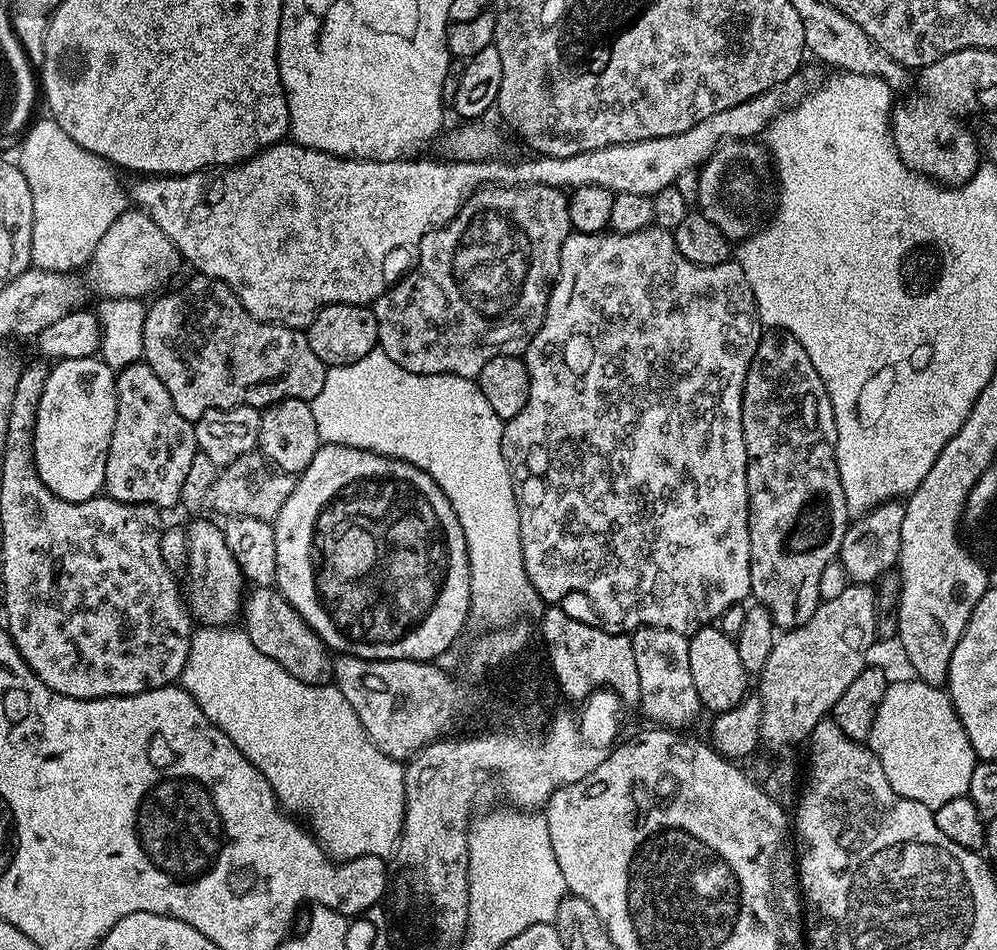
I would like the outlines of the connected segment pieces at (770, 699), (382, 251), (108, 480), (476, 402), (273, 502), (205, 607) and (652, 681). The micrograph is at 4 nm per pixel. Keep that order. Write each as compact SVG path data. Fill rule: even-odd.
M851 583L841 594L823 599L809 620L800 627L787 629L775 637L772 650L758 673L756 695L762 702L761 743L778 748L792 742L803 743L814 726L825 719L838 698L860 672L867 667L868 654L877 641L877 591L873 585Z
M793 78L784 81L783 84L772 88L769 92L758 94L738 106L730 106L730 110L722 110L718 114L710 114L710 118L702 118L698 126L686 130L682 134L674 134L666 138L650 138L649 140L639 140L629 144L611 144L605 148L595 148L592 152L574 154L570 158L554 158L553 156L537 155L536 160L522 160L518 164L502 164L498 158L487 160L455 160L448 164L438 164L434 160L408 160L412 158L401 158L398 160L349 160L347 156L331 156L328 152L319 152L313 148L304 148L295 142L281 142L272 144L259 152L256 156L251 156L249 160L242 164L229 167L223 173L224 181L220 184L220 197L217 200L208 201L204 197L204 176L193 174L190 176L144 176L129 189L131 201L141 210L147 213L152 221L170 238L170 242L176 247L177 253L184 256L196 267L195 271L202 276L211 276L213 280L221 280L227 288L242 302L242 306L251 316L259 320L265 320L268 324L285 324L288 328L307 329L312 319L316 317L320 309L331 304L363 304L371 305L383 292L388 291L390 279L388 280L388 259L395 252L400 252L403 248L415 249L420 243L420 239L431 232L434 225L443 226L455 218L458 210L472 196L473 192L485 186L499 186L502 188L525 188L531 184L541 184L561 190L571 190L582 186L602 186L611 192L629 192L630 194L642 194L643 196L655 196L658 190L671 188L681 178L687 177L688 172L699 169L710 157L715 154L717 148L725 142L733 140L752 140L764 129L774 117L785 111L786 106L801 95L799 79Z
M143 362L119 369L116 372L116 417L104 475L107 495L123 504L153 504L161 510L179 505L186 492L184 483L192 472L196 456L198 460L193 421L182 418L182 414L174 410L174 398L170 398L170 390L162 386L158 374L154 374L154 370Z
M382 351L366 354L350 366L328 368L322 390L310 402L318 434L324 444L341 444L393 456L422 469L446 494L458 514L462 534L466 538L468 565L470 566L470 590L472 591L473 621L477 620L488 630L505 627L524 618L541 603L540 595L534 590L526 574L520 541L520 519L514 498L514 486L502 458L502 430L505 421L494 414L486 394L482 394L476 380L461 376L419 376L398 366Z
M256 454L238 458L234 462L223 465L217 472L220 473L217 474L212 489L206 492L206 496L210 501L210 508L212 504L213 510L221 512L224 518L245 516L269 522L275 521L282 506L286 506L290 494L294 494L294 486L297 482L297 477L293 473L273 470Z
M196 520L192 525L187 525L186 531L188 533L186 600L190 605L191 615L204 626L231 625L235 621L232 619L235 616L237 619L242 612L242 601L246 596L246 579L227 545L224 529L219 523L216 525L208 520Z
M638 628L631 633L634 646L634 663L638 666L640 687L639 707L653 723L684 730L688 723L702 712L694 678L690 678L688 636L665 628Z

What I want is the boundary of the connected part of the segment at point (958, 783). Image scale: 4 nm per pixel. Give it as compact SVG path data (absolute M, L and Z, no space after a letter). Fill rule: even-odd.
M915 678L900 680L897 684L889 683L873 720L870 747L882 762L882 770L886 770L886 778L893 790L902 798L922 802L922 806L933 810L946 806L946 802L954 798L968 795L970 774L974 774L978 763L976 752L970 746L970 738L966 738L960 715L954 710L947 691Z

